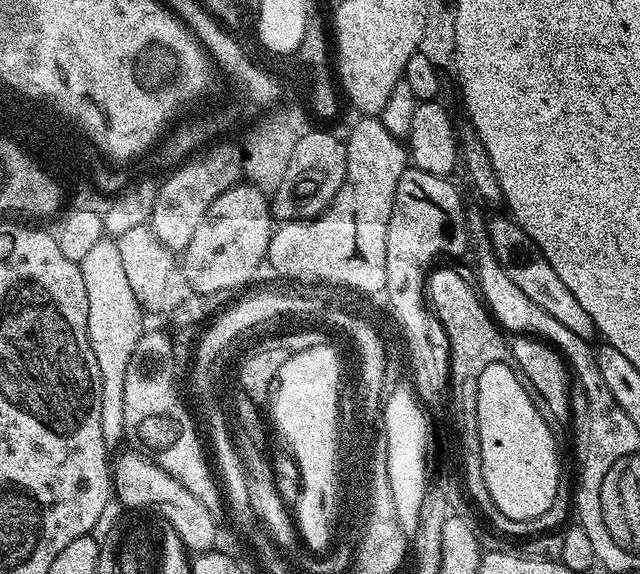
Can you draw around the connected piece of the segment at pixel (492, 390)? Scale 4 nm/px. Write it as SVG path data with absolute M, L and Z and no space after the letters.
M488 368L488 374L482 374L482 382L476 382L474 395L476 404L488 404L488 427L478 434L478 442L482 478L486 482L486 490L494 506L498 506L498 510L502 510L506 518L515 520L529 520L538 518L540 514L546 514L546 510L550 510L562 479L560 452L556 449L558 437L552 433L550 426L542 423L541 416L536 416L536 412L532 412L532 404L528 404L528 396L520 392L520 385L516 384L515 378L506 368Z

